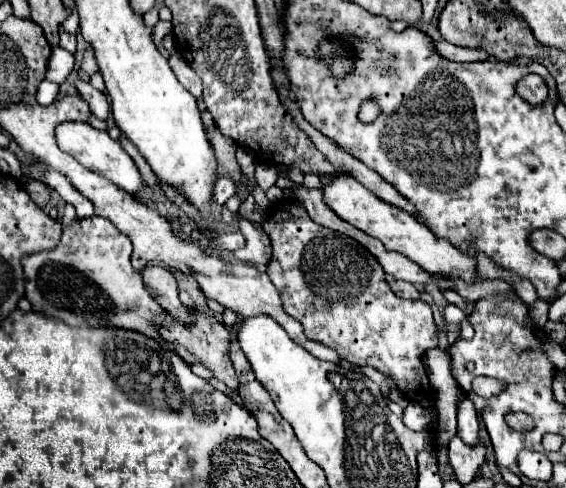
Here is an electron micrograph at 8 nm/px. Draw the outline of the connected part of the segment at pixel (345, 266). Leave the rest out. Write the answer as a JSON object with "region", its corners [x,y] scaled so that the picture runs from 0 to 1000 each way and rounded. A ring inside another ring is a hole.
{"region":[[[514,418],[511,451],[468,455],[465,471],[475,480],[482,504],[482,529],[472,545],[472,561],[493,594],[500,635],[535,664],[539,689],[553,701],[567,701],[595,717],[599,730],[620,746],[666,754],[701,787],[723,824],[744,828],[754,840],[769,840],[769,803],[761,799],[751,750],[744,742],[747,721],[772,709],[772,672],[765,660],[761,627],[747,615],[719,619],[698,607],[680,578],[673,541],[659,520],[652,520],[652,512],[634,504],[634,496],[624,488],[549,455],[535,422]]]}

